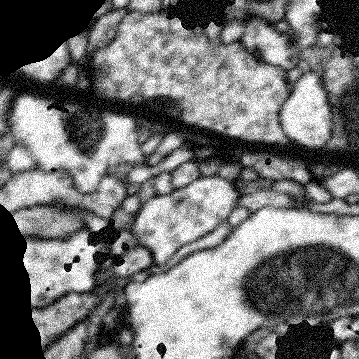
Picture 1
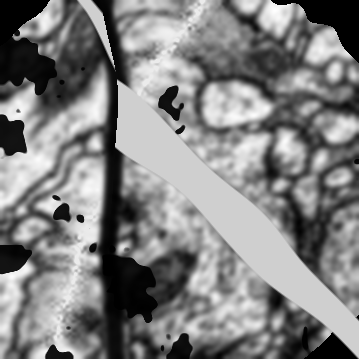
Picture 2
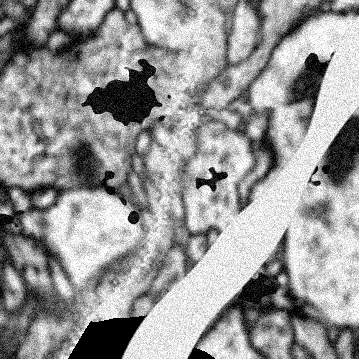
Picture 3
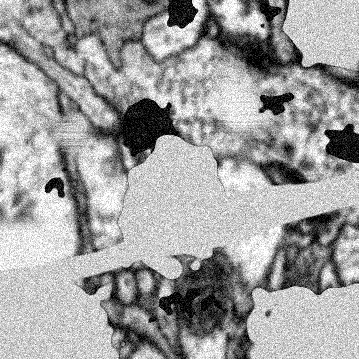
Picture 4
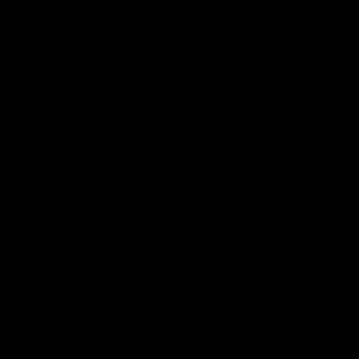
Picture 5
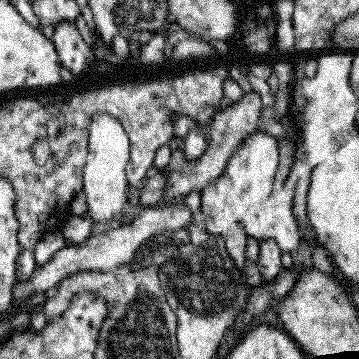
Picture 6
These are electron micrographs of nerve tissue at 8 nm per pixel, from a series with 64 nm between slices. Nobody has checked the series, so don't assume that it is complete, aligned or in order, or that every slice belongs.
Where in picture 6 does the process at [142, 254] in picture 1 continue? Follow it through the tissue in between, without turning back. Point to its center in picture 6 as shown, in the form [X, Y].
[270, 264]

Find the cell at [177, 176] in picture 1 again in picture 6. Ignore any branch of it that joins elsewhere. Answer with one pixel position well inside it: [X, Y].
[195, 145]

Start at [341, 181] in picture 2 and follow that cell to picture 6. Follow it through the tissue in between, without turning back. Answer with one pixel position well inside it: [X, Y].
[74, 52]

